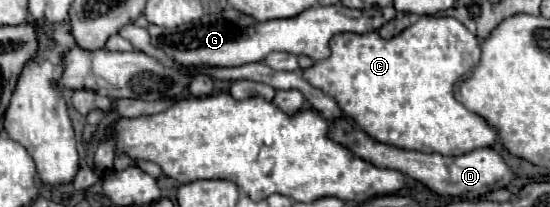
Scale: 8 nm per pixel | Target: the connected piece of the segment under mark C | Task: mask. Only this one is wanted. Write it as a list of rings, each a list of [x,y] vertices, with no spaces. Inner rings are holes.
[[[420,17],[414,25],[406,27],[392,39],[382,39],[376,31],[362,35],[334,35],[334,39],[330,39],[330,57],[314,61],[312,67],[302,69],[302,77],[310,85],[334,97],[342,113],[380,143],[390,143],[394,147],[422,153],[464,155],[466,151],[474,151],[478,147],[492,147],[496,139],[494,129],[480,115],[456,103],[452,95],[454,83],[466,71],[474,69],[478,59],[480,41],[470,31],[466,31],[462,23],[452,17]]]

